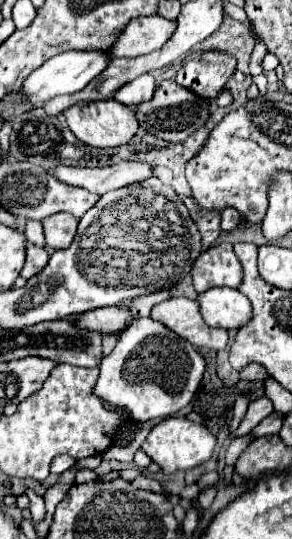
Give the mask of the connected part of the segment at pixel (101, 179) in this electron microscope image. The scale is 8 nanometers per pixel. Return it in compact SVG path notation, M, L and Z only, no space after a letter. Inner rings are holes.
M121 161L117 165L109 167L63 167L59 165L55 169L55 177L63 183L83 187L93 193L109 193L121 187L129 187L133 183L143 183L153 173L153 167L149 163L139 161Z

